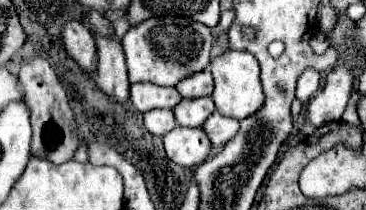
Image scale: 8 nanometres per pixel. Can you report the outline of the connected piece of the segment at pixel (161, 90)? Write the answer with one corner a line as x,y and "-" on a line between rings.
132,83
130,101
140,113
146,113
160,107
172,109
182,101
182,97
174,87
158,87
154,83

